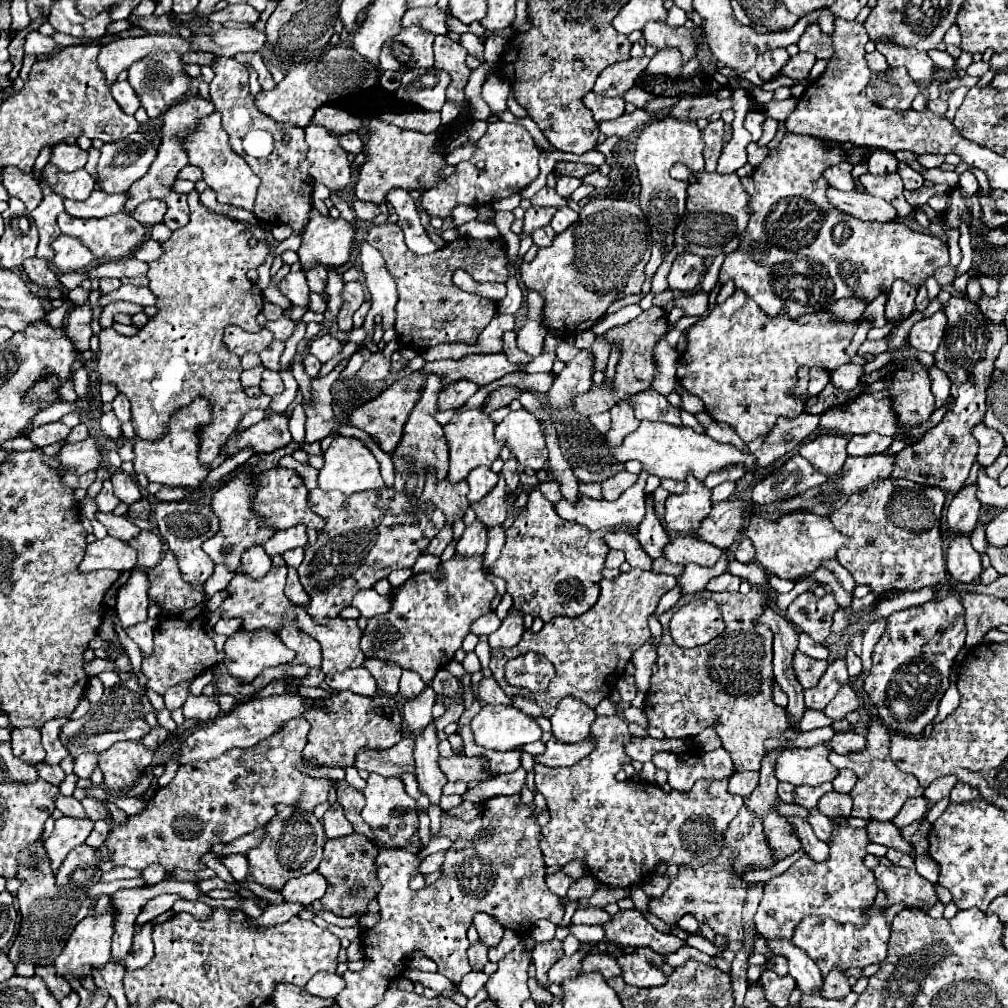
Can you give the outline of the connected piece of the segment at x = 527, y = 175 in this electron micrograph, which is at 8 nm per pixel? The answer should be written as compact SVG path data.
M503 120L489 122L487 134L477 142L475 156L485 162L485 168L479 170L469 161L463 161L457 166L457 172L445 180L445 184L439 184L421 196L421 208L429 216L445 218L457 208L459 204L467 206L483 206L483 204L495 204L501 198L507 198L519 190L523 190L529 182L533 182L539 176L539 150L535 148L535 142L531 134L521 124L507 124Z

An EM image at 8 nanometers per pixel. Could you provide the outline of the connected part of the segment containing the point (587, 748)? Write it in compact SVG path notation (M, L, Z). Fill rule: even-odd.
M549 740L543 754L533 756L537 764L545 766L573 766L581 758L585 758L593 750L593 744L589 740L583 740L581 744L557 744L557 740Z

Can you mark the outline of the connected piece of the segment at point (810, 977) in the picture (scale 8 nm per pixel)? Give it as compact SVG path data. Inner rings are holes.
M767 940L767 944L773 950L773 954L785 956L789 960L789 972L797 980L801 994L821 994L823 976L817 964L809 956L805 956L805 952L801 952L791 940Z

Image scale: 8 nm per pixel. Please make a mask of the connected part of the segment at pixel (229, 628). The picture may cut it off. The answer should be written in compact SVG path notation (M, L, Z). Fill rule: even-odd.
M219 620L219 622L213 627L213 630L215 630L217 634L231 636L231 634L239 628L239 624L241 624L241 620Z

